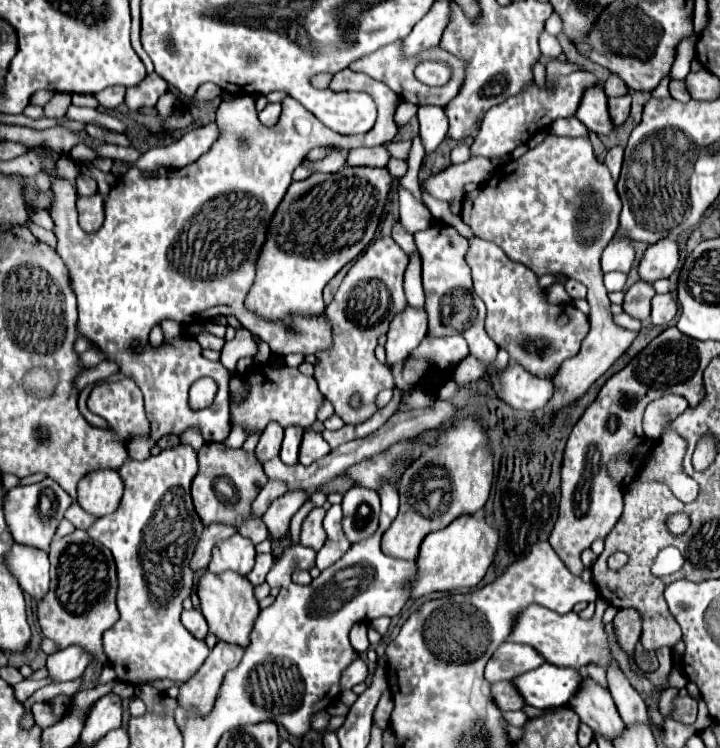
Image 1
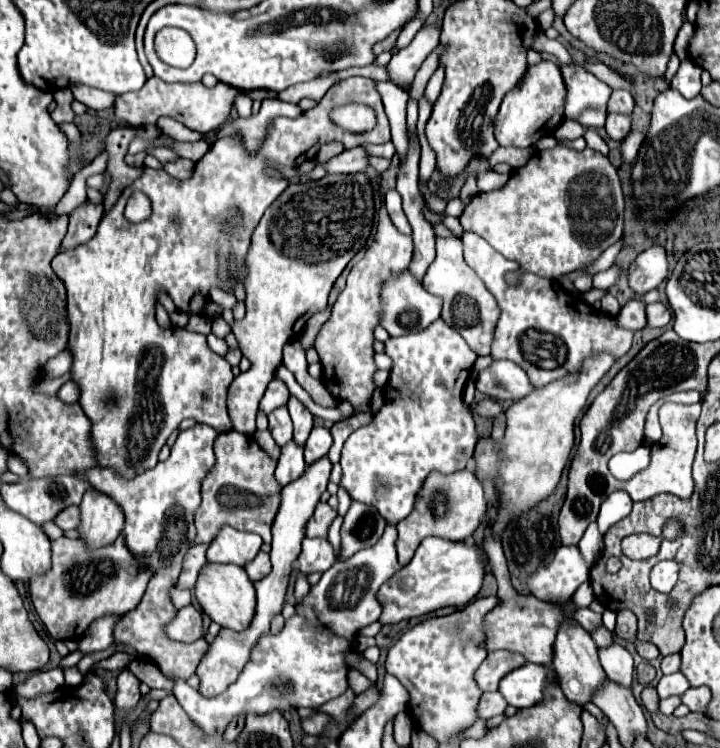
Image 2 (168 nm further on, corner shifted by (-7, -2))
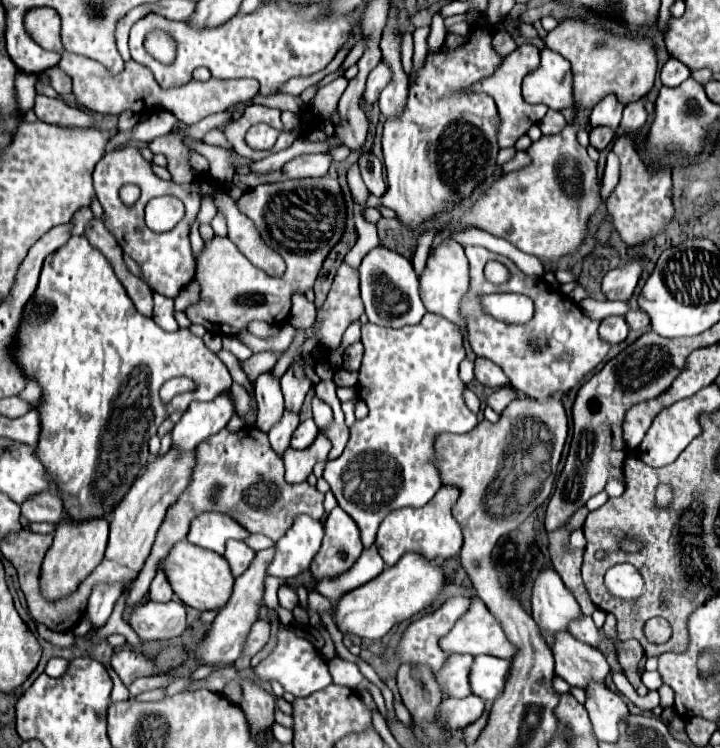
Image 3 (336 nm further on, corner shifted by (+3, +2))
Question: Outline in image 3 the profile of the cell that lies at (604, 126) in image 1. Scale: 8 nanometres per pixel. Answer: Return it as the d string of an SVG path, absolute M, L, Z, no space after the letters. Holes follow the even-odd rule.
M541 50L537 70L523 80L523 98L531 104L545 104L551 110L573 108L571 64L557 52Z

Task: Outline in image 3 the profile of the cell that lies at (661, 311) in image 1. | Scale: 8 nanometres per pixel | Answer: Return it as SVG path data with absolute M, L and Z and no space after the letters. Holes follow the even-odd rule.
M631 310L631 312L627 312L627 314L625 314L625 322L627 322L627 326L629 326L631 330L639 330L639 328L649 326L649 318L647 318L647 314L641 312L641 310Z

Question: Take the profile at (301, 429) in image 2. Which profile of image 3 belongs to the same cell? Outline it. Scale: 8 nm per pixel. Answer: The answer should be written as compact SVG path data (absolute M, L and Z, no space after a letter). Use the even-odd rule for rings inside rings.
M293 362L289 366L289 370L281 376L281 388L283 388L283 396L285 396L285 408L299 412L309 388L311 388L311 380L307 378L301 364Z

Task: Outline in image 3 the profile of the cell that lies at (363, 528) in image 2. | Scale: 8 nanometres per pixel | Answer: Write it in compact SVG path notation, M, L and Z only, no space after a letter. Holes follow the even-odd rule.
M339 506L325 520L325 538L317 558L313 558L313 566L309 566L313 580L329 580L345 574L353 562L361 556L363 544L357 530L357 524L349 514L345 514Z

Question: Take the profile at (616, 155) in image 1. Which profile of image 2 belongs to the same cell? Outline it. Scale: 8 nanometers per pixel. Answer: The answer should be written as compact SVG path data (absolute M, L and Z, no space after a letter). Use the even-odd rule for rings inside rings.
M631 132L631 134L621 142L621 148L619 148L619 150L621 150L621 158L623 158L625 164L631 164L631 162L635 160L641 142L643 142L643 134L635 134L635 132Z

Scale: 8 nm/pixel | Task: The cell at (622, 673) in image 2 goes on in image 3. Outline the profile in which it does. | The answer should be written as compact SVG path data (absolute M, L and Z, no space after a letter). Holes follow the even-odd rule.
M581 614L581 622L573 622L573 626L569 628L569 632L571 632L577 640L589 642L589 644L595 646L595 648L599 648L601 640L603 640L603 636L601 636L601 632L595 628L591 616L585 616L585 614Z

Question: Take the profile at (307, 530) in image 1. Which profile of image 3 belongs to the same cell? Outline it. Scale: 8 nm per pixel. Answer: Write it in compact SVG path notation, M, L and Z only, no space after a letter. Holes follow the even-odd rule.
M245 426L239 432L221 430L207 438L197 446L197 464L193 470L191 484L179 496L175 506L167 510L167 516L157 532L155 544L151 548L141 574L133 582L131 594L127 598L127 610L135 608L143 594L149 590L151 580L157 572L157 562L167 556L171 546L179 540L185 540L189 532L189 524L195 516L205 510L215 510L229 514L235 518L247 532L251 534L265 534L271 540L279 540L293 524L293 518L299 514L309 514L311 518L319 520L323 516L323 494L311 486L309 482L289 484L283 478L283 460L277 458L277 452L271 450L267 442L267 434L257 430L255 426Z

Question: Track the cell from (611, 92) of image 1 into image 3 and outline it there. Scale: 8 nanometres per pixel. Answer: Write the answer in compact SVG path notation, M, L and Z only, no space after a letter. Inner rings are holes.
M607 96L593 108L591 126L593 128L609 126L611 130L617 130L621 122L621 112L623 112L623 104L619 104L615 96Z

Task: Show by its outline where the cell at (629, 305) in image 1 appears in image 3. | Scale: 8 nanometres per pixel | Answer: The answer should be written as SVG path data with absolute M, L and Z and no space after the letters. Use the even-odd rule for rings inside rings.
M609 316L601 322L599 326L599 334L601 334L601 340L609 342L611 346L613 344L621 344L625 338L627 338L627 324L625 324L625 318L623 316Z

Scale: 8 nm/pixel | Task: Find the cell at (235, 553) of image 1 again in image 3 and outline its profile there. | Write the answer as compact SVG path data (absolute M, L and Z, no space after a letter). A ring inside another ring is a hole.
M205 512L193 518L187 540L195 546L213 550L217 554L225 552L225 542L229 538L233 540L245 540L249 532L239 526L233 518L225 514L215 514L215 512Z

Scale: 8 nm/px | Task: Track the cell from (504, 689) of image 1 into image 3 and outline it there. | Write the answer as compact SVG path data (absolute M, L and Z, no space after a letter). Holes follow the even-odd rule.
M473 694L467 698L445 698L441 702L441 714L445 714L445 718L449 718L449 726L453 726L453 732L473 724L481 712L483 712L485 704L481 698L475 698Z

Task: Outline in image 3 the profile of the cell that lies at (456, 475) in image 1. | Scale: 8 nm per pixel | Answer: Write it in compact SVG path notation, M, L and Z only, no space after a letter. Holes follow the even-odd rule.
M441 486L441 490L423 508L417 508L417 510L401 508L401 510L395 510L393 514L389 514L381 522L377 538L375 538L377 550L379 550L381 558L385 560L385 564L395 566L399 562L399 558L407 552L419 552L427 560L435 560L435 558L449 560L455 554L459 554L463 536L461 536L461 528L457 526L457 522L451 516L451 506L455 504L457 494L459 494L459 490L455 486Z

